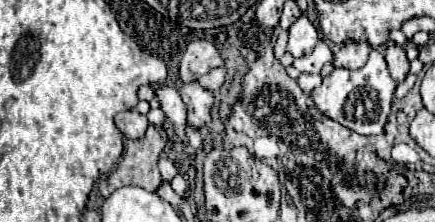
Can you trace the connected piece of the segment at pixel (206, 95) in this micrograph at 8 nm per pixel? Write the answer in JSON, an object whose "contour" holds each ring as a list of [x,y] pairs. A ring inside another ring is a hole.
{"contour":[[[191,81],[191,83],[183,83],[181,85],[181,97],[183,103],[187,105],[187,125],[193,129],[201,129],[203,125],[209,125],[209,121],[205,121],[205,109],[211,109],[217,105],[215,103],[215,95],[201,87],[199,81]]]}

